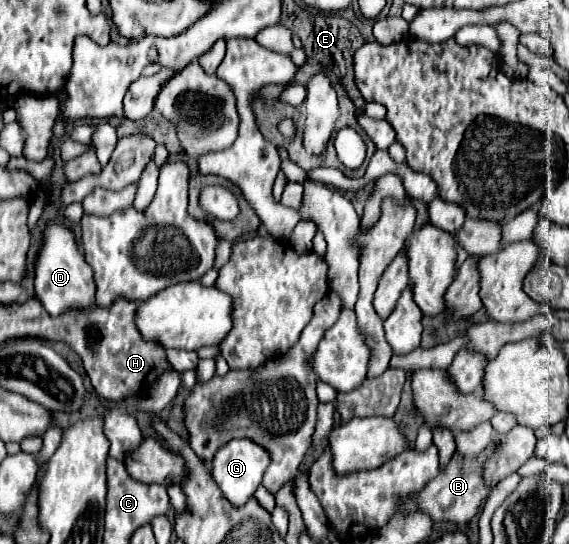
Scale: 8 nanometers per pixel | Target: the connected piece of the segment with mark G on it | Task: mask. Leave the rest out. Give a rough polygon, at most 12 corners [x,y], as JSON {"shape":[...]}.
{"shape":[[233,439],[213,457],[213,477],[233,505],[253,497],[271,455]]}

